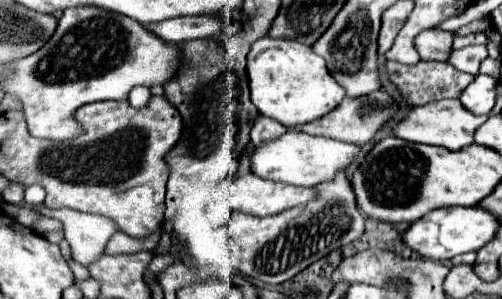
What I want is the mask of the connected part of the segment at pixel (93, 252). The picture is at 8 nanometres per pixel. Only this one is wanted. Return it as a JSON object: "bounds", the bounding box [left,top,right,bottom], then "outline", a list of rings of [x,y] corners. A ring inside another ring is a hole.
{"bounds":[41,208,117,268],"outline":[[[41,208],[43,216],[57,218],[63,224],[65,240],[69,242],[75,262],[89,268],[97,262],[105,250],[107,240],[117,232],[115,224],[97,214],[83,214],[75,210],[49,210]]]}

